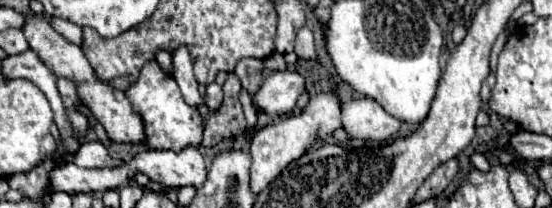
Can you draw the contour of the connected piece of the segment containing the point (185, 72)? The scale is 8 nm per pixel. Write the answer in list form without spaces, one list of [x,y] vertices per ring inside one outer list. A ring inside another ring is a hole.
[[[187,46],[175,48],[171,56],[173,56],[173,78],[179,84],[181,94],[185,96],[185,102],[189,102],[191,106],[199,106],[203,98],[197,90],[197,80],[193,76],[193,62]]]

